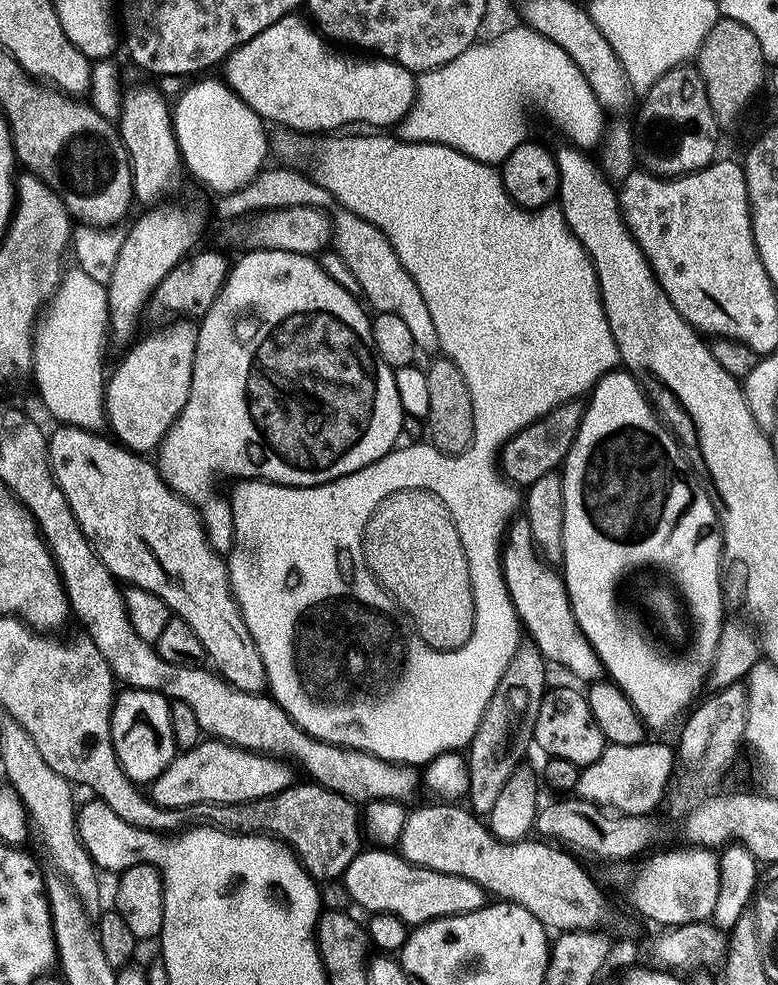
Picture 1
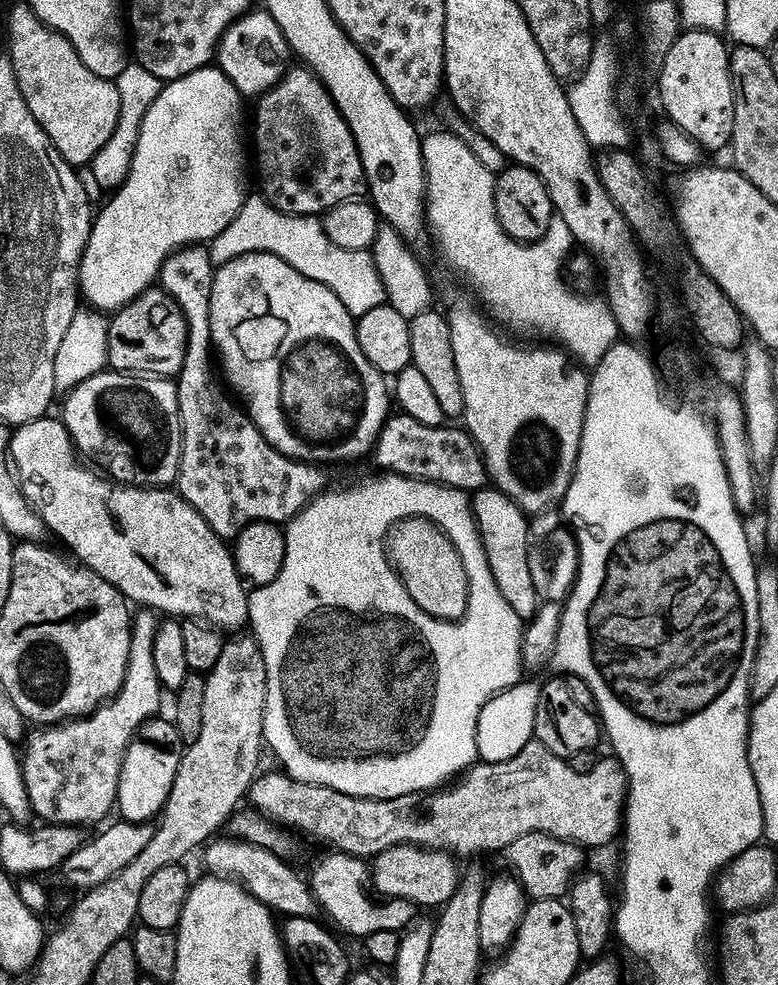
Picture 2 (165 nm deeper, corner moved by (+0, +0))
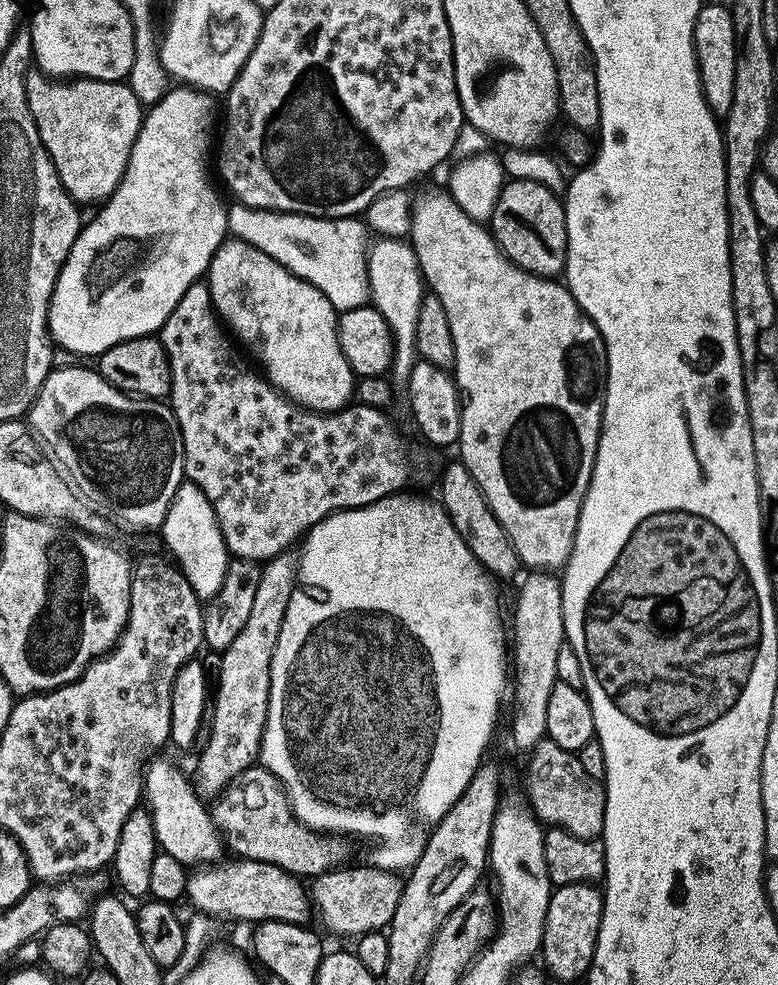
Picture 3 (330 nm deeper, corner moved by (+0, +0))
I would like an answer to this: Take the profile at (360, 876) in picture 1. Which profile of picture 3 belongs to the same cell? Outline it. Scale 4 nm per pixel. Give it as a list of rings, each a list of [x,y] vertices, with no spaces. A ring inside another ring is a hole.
[[[224,858],[219,862],[197,867],[189,875],[186,900],[193,904],[194,907],[192,908],[197,913],[204,913],[208,916],[219,918],[224,922],[225,920],[252,920],[251,922],[281,920],[291,924],[307,925],[311,916],[313,919],[314,904],[310,899],[309,889],[301,877],[292,876],[270,862],[258,862],[257,860],[243,858],[231,859]]]

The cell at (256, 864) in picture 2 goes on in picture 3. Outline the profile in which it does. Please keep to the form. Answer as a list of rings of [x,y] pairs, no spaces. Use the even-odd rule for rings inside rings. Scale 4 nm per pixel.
[[[156,760],[152,765],[149,763],[142,775],[142,796],[152,814],[157,845],[185,866],[203,866],[219,861],[222,856],[222,837],[193,781],[189,777],[187,780],[168,760]]]

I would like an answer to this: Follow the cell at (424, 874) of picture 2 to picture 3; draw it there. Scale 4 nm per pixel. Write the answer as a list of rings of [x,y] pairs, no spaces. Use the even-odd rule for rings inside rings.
[[[337,866],[331,872],[323,872],[310,884],[310,896],[314,901],[318,920],[324,923],[328,932],[336,936],[359,938],[367,932],[379,932],[387,929],[394,918],[398,898],[402,898],[404,885],[401,877],[375,866],[368,868],[344,868]]]

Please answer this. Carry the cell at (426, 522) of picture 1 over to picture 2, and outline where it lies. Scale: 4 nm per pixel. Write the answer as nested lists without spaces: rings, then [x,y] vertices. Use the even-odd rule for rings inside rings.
[[[408,516],[404,520],[398,521],[397,524],[388,529],[386,551],[389,564],[400,575],[400,581],[404,583],[410,598],[414,598],[414,602],[419,608],[426,610],[426,614],[439,620],[459,621],[468,608],[466,566],[462,562],[452,539],[433,520],[427,520],[424,516]]]

